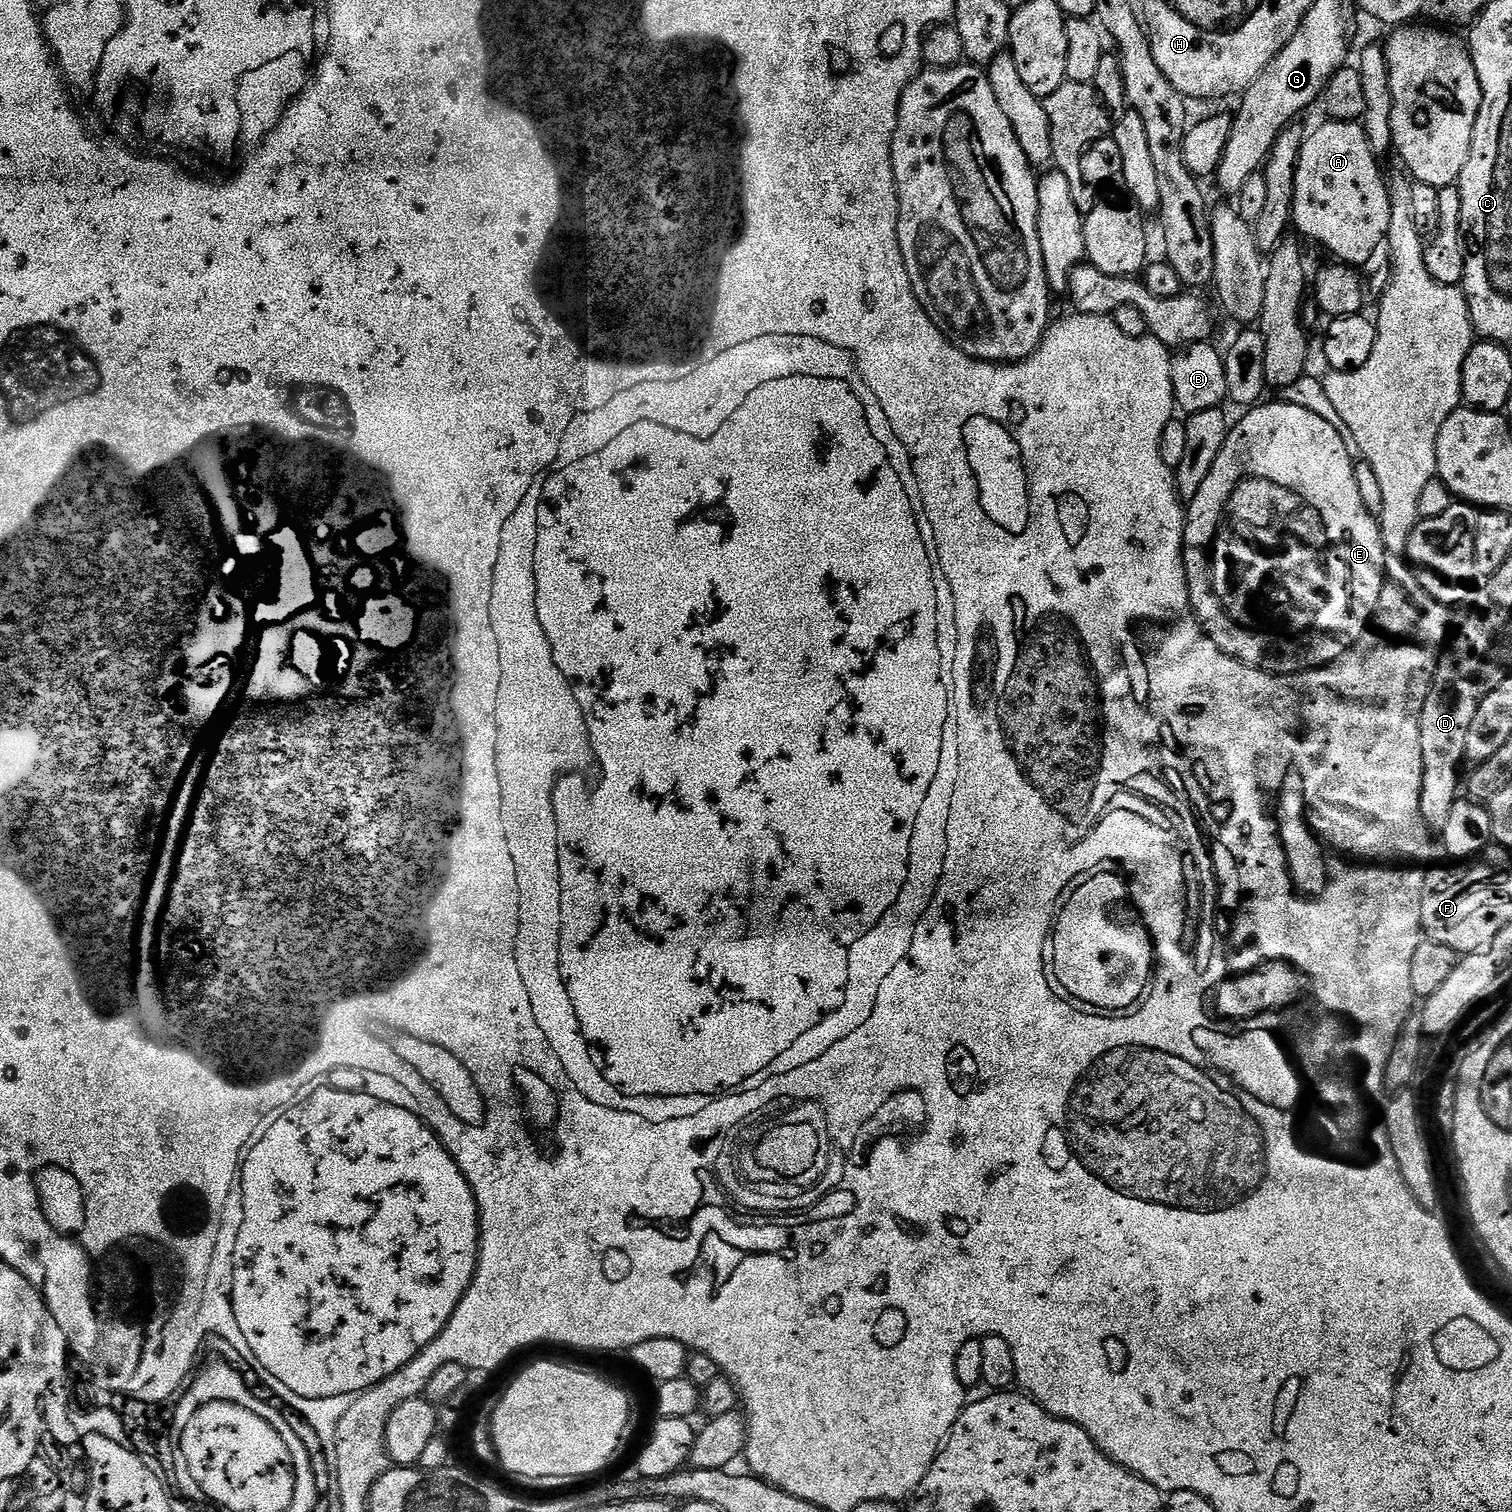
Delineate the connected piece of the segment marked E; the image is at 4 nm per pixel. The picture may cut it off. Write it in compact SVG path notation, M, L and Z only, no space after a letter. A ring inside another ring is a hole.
M1281 402L1261 403L1253 407L1240 421L1231 425L1222 454L1218 454L1206 482L1202 482L1198 494L1186 508L1184 521L1184 569L1190 590L1192 612L1201 628L1218 650L1235 660L1249 664L1251 668L1260 668L1263 672L1287 674L1289 672L1306 672L1310 668L1322 668L1334 662L1350 646L1354 646L1369 631L1376 615L1378 598L1384 585L1384 543L1380 533L1380 522L1377 517L1366 510L1362 494L1358 494L1356 481L1356 464L1354 453L1346 450L1342 437L1330 422L1318 414L1301 406Z

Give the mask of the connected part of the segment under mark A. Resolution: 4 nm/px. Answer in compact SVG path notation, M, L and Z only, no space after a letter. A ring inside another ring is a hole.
M1328 120L1321 128L1309 131L1298 158L1294 178L1292 224L1304 236L1333 252L1337 261L1349 266L1361 266L1385 243L1390 226L1390 198L1386 176L1380 173L1381 161L1370 150L1363 127L1346 120Z

